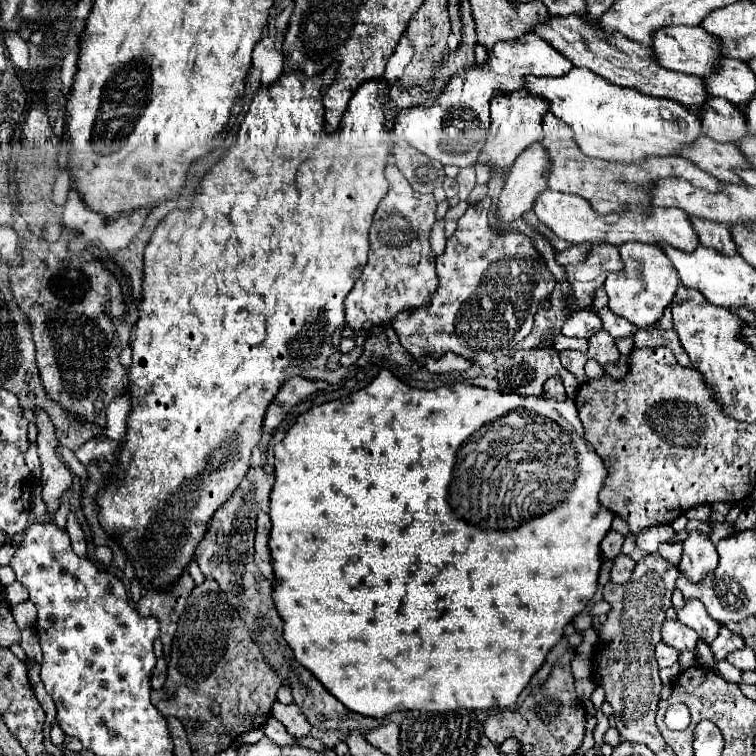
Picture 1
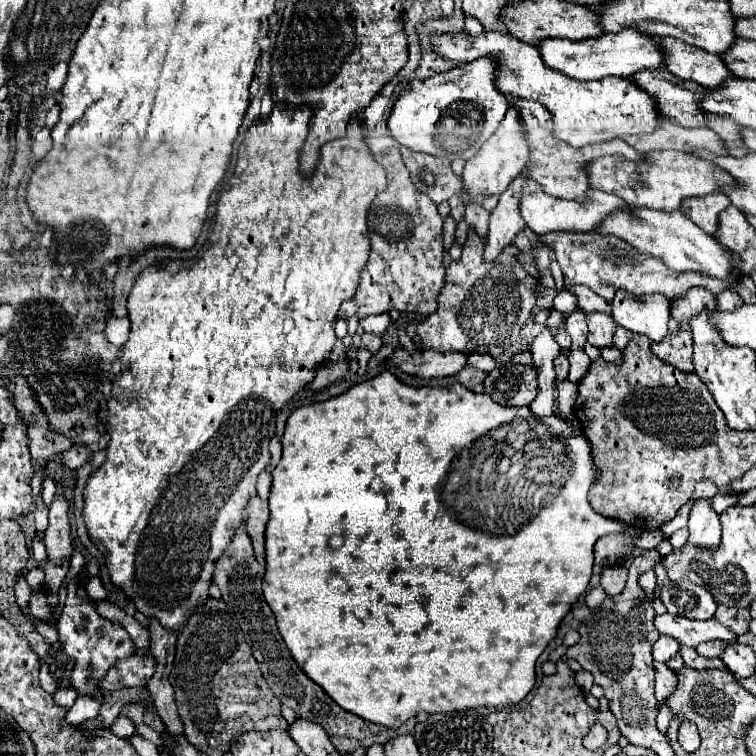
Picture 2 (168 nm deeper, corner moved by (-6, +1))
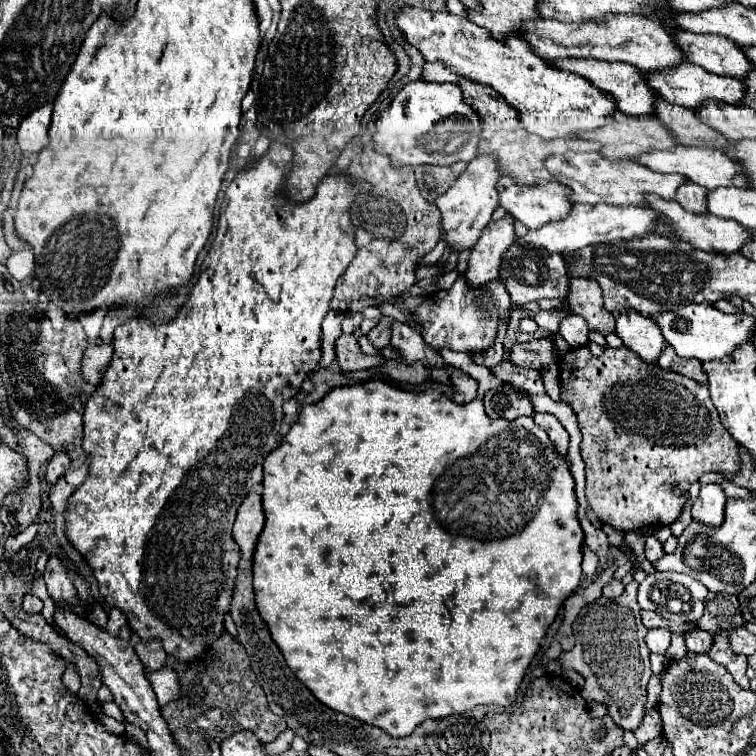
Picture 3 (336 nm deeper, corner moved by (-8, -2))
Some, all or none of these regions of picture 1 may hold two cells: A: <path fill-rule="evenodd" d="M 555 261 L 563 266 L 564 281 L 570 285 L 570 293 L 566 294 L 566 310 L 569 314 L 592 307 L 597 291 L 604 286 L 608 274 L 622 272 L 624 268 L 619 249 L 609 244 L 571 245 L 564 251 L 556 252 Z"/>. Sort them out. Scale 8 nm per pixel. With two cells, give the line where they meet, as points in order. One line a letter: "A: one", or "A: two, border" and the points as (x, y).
A: two, border (591, 244), (582, 260), (575, 263), (567, 263), (563, 266)

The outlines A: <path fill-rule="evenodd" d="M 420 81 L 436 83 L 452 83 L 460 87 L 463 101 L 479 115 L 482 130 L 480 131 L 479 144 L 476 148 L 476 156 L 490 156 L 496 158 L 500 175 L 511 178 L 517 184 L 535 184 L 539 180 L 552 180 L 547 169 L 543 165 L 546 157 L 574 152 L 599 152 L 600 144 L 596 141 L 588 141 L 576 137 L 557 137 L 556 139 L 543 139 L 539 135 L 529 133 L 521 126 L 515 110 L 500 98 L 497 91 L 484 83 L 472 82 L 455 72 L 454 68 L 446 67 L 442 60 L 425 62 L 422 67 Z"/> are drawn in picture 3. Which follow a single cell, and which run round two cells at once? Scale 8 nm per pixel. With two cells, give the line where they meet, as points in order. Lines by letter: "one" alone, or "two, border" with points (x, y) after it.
A: one

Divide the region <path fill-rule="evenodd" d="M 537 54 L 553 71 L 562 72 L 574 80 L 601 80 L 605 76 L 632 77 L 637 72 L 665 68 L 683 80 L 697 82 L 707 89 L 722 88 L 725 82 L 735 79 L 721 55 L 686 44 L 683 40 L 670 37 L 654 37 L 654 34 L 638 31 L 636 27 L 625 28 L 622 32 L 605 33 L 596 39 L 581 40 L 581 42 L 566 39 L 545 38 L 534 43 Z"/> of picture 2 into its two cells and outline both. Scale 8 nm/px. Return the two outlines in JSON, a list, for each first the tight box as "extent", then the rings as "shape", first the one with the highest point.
[{"extent":[534,27,665,80],"shape":[[[636,27],[625,28],[622,32],[605,33],[599,38],[581,42],[545,38],[534,43],[534,48],[546,67],[562,72],[574,80],[601,80],[605,76],[632,77],[644,70],[665,68],[665,52],[659,39],[654,34],[638,31]]]},{"extent":[658,37,736,90],"shape":[[[670,37],[658,39],[665,52],[665,67],[675,76],[711,90],[722,88],[726,81],[736,78],[721,55],[710,54],[683,40]]]}]

